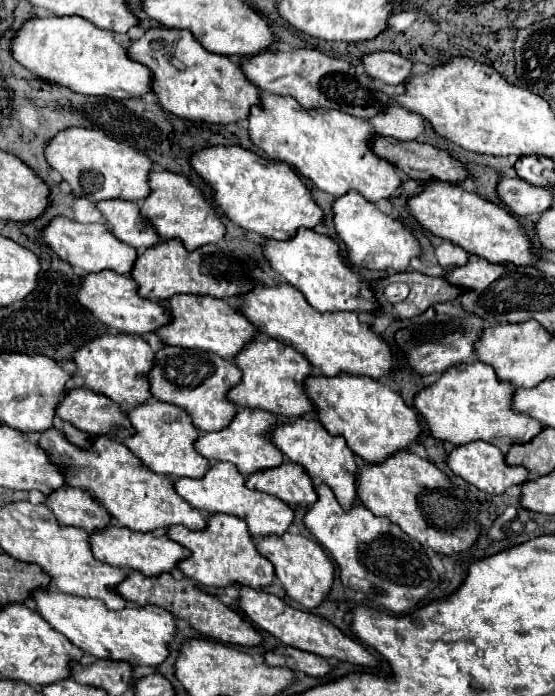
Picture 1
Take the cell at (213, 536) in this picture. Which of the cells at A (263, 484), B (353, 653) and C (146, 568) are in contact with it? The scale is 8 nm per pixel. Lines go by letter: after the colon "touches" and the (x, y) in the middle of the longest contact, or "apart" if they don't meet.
A: apart
B: touches (250, 587)
C: touches (182, 545)

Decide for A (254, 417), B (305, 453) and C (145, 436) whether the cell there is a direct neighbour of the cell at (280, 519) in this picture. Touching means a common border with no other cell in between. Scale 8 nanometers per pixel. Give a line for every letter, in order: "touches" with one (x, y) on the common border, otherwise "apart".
A: touches (233, 464)
B: apart
C: touches (194, 478)

